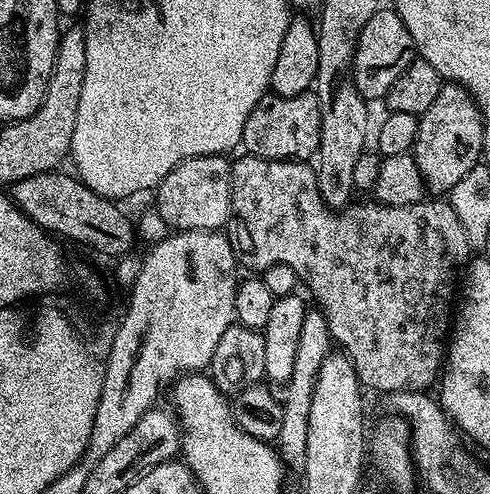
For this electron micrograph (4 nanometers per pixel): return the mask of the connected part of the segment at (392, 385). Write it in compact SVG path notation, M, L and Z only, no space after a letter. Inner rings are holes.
M248 153L242 157L238 162L232 163L229 175L231 208L233 209L229 243L233 245L238 263L244 269L246 266L249 269L246 271L249 272L263 272L275 264L287 264L287 268L291 268L291 272L297 274L303 286L306 286L313 293L314 300L318 302L314 303L327 320L334 343L339 347L340 353L349 357L349 363L355 368L357 379L361 381L361 385L366 391L382 390L382 395L385 396L399 392L415 392L416 390L428 391L429 385L432 382L434 385L438 381L443 369L447 353L447 339L451 334L451 311L455 306L455 291L459 286L459 271L471 258L471 247L467 240L467 234L464 232L452 204L448 200L422 200L415 204L385 206L376 200L370 200L370 202L354 201L344 210L334 212L326 206L317 187L316 169L308 161L261 159Z

